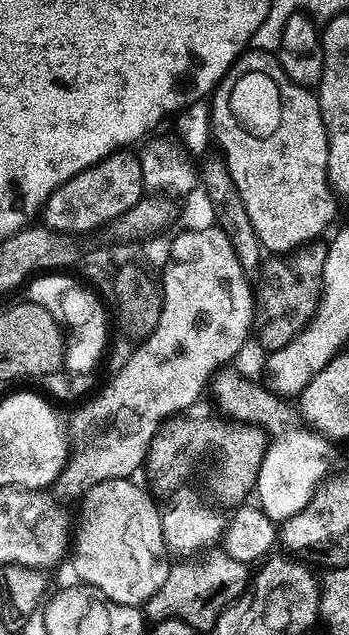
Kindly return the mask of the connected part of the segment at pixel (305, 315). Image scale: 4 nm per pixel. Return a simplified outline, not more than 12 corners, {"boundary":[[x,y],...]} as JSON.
{"boundary":[[307,241],[257,270],[253,336],[266,351],[305,329],[327,246]]}

